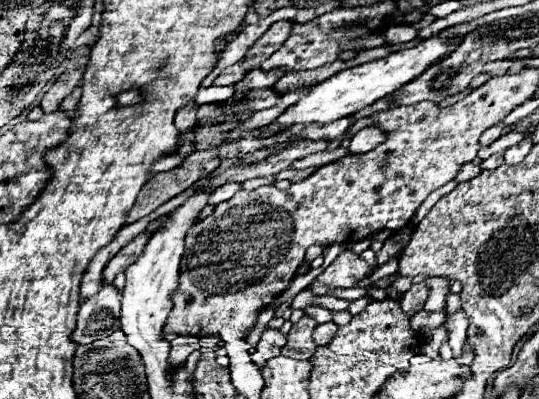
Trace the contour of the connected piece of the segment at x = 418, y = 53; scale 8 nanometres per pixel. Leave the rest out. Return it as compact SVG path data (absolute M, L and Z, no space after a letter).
M431 37L415 47L405 47L401 51L395 51L383 59L371 61L371 63L363 63L351 69L343 69L339 73L335 73L333 77L313 85L309 89L307 95L303 95L297 103L293 103L291 107L287 107L273 123L269 123L263 131L265 137L269 137L275 131L285 131L291 129L293 125L301 123L301 125L327 125L333 123L341 117L353 115L363 107L369 107L371 103L375 103L377 99L387 97L389 93L397 91L401 85L409 83L411 79L415 79L417 75L421 75L421 71L425 71L429 65L433 65L435 61L447 57L447 39L439 39L439 37Z

